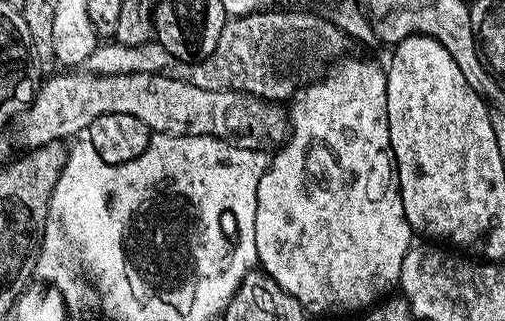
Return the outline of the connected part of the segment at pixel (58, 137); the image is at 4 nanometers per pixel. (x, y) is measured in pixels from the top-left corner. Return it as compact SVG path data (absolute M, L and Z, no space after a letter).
M55 73L47 80L48 83L38 88L35 100L22 116L23 132L19 139L24 148L34 149L56 141L67 141L70 135L82 136L87 126L97 117L105 113L129 113L129 117L137 117L137 121L145 121L145 125L156 135L211 135L215 139L228 141L243 141L248 135L250 142L255 145L275 143L279 145L289 134L289 115L283 111L278 102L260 99L258 95L247 95L244 91L214 91L198 87L195 83L188 83L186 79L177 79L173 75L162 73Z

